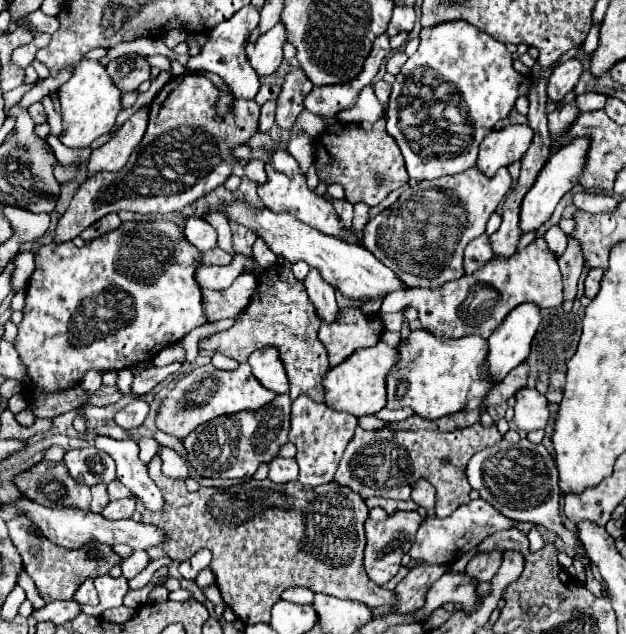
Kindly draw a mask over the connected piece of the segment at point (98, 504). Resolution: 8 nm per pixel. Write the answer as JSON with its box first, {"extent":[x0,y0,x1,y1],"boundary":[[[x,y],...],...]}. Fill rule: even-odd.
{"extent":[90,485,108,513],"boundary":[[[94,485],[94,487],[92,487],[92,503],[90,503],[90,511],[100,513],[106,505],[108,505],[108,491],[106,491],[106,485]]]}

